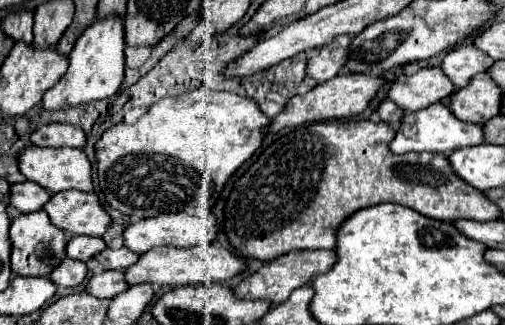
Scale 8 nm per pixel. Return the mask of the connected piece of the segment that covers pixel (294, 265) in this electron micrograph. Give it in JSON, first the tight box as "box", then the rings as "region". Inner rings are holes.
{"box":[236,250,336,306],"region":[[[300,250],[300,252],[288,252],[276,260],[270,260],[268,264],[264,264],[256,274],[244,278],[236,288],[236,296],[240,296],[242,300],[270,300],[274,306],[280,302],[288,300],[288,294],[292,294],[292,290],[310,284],[312,278],[316,278],[316,274],[328,272],[332,266],[336,264],[336,252],[334,250]]]}

